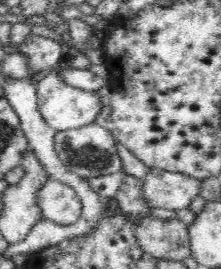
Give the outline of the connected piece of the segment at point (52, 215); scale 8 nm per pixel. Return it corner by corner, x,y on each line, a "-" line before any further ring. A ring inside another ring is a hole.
49,179
43,187
39,187
37,191
37,206
41,208
44,221
48,221
51,226
64,227
75,223
81,217
82,203
77,192
69,185
65,185
60,181

